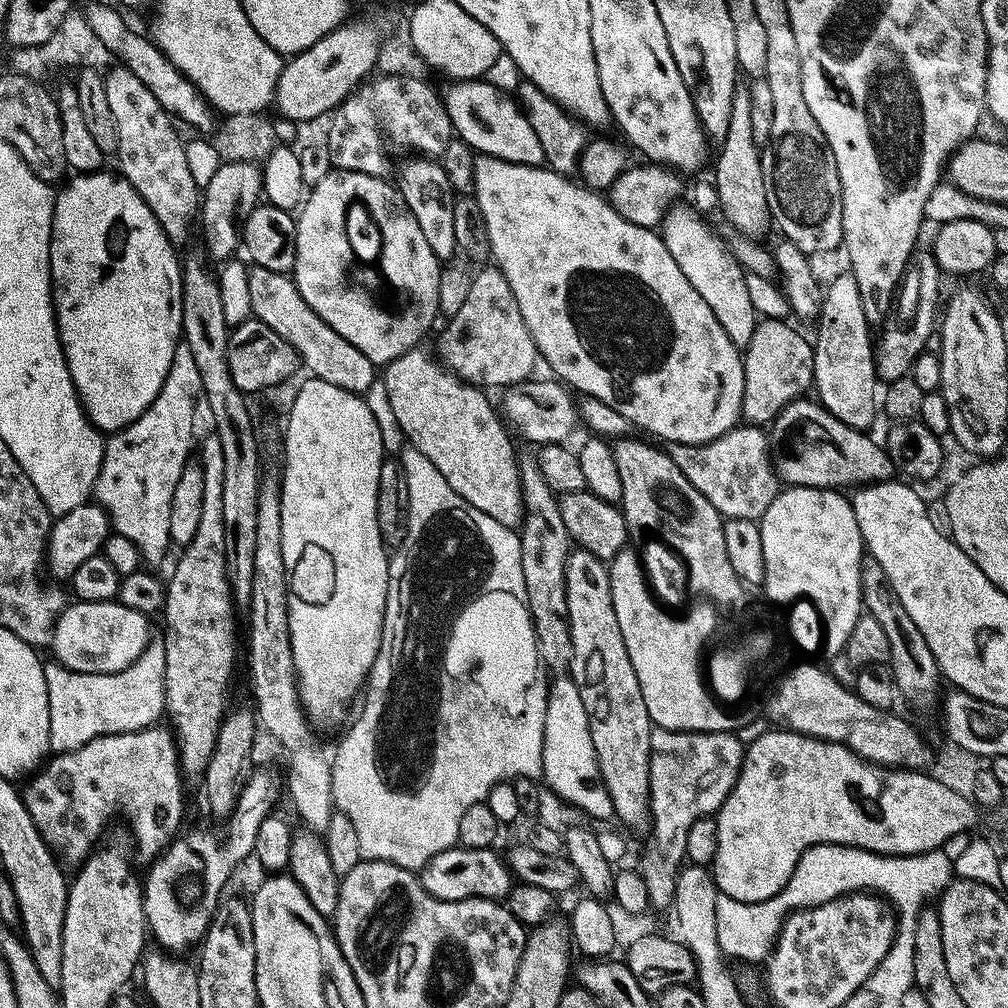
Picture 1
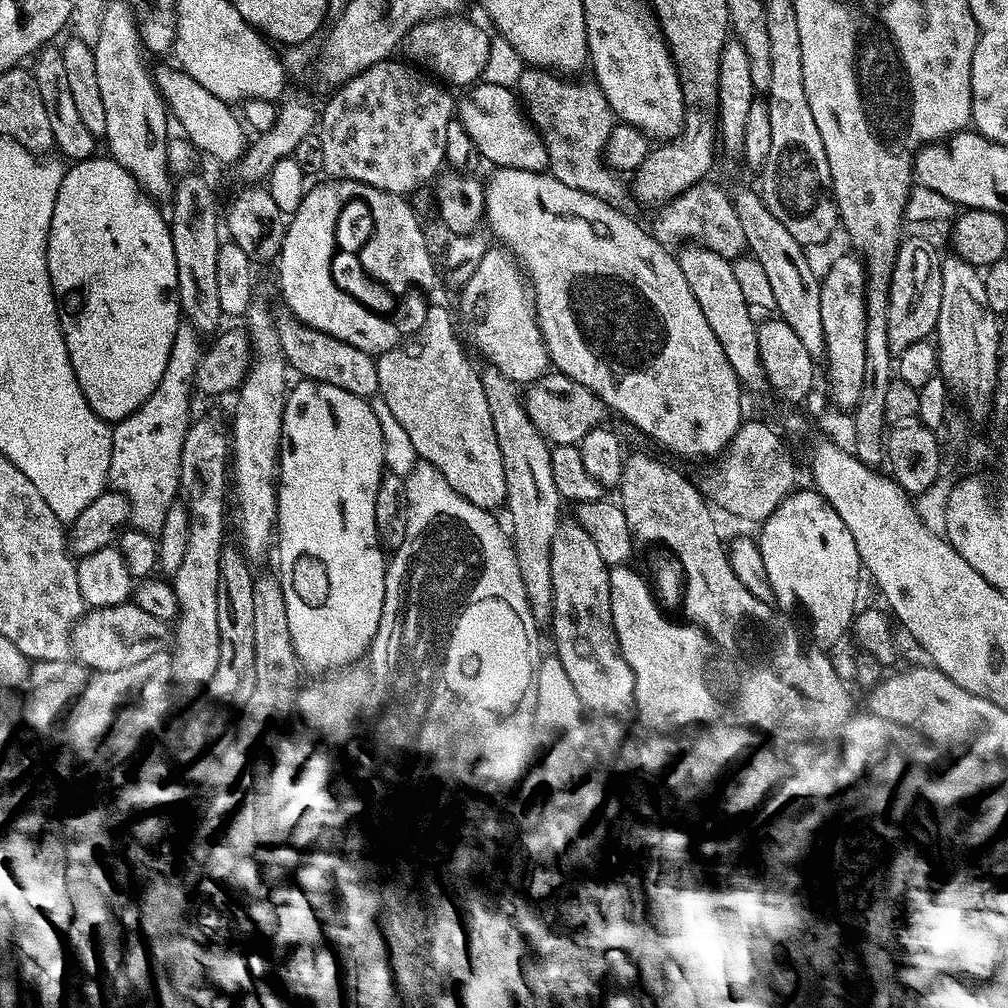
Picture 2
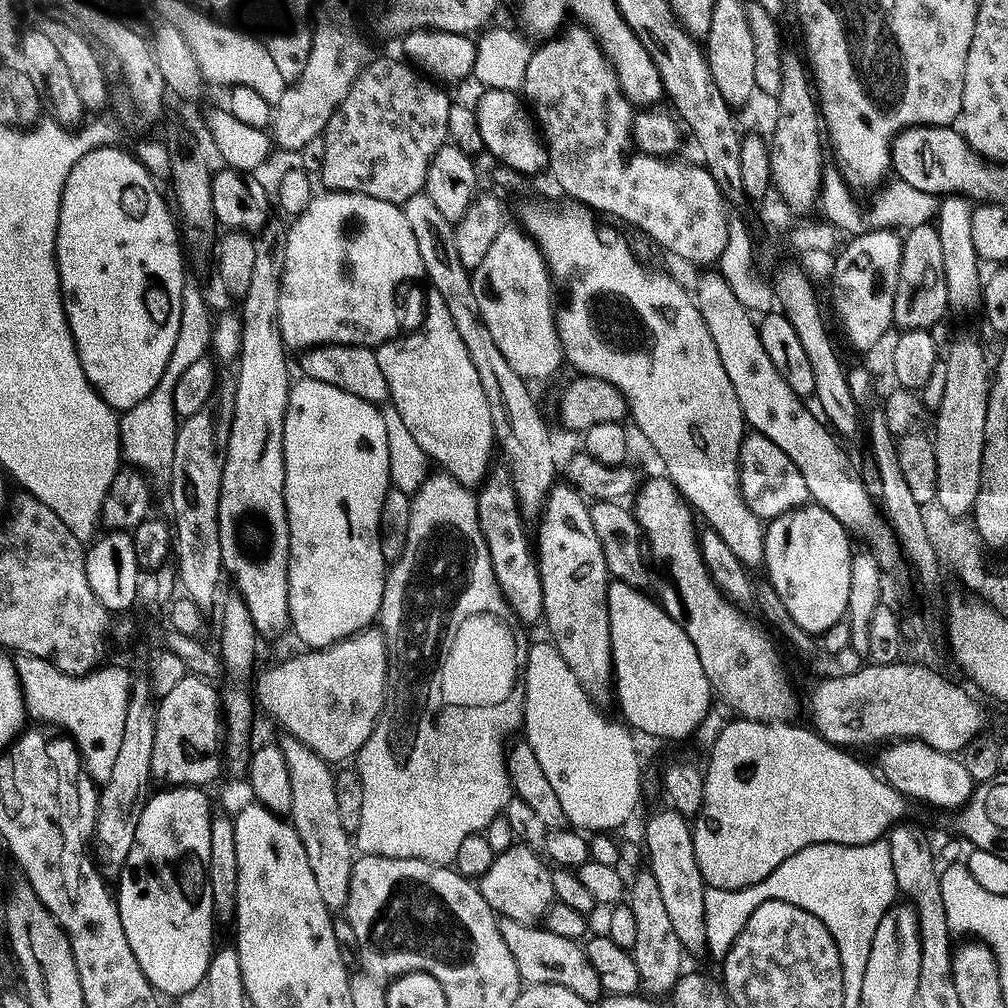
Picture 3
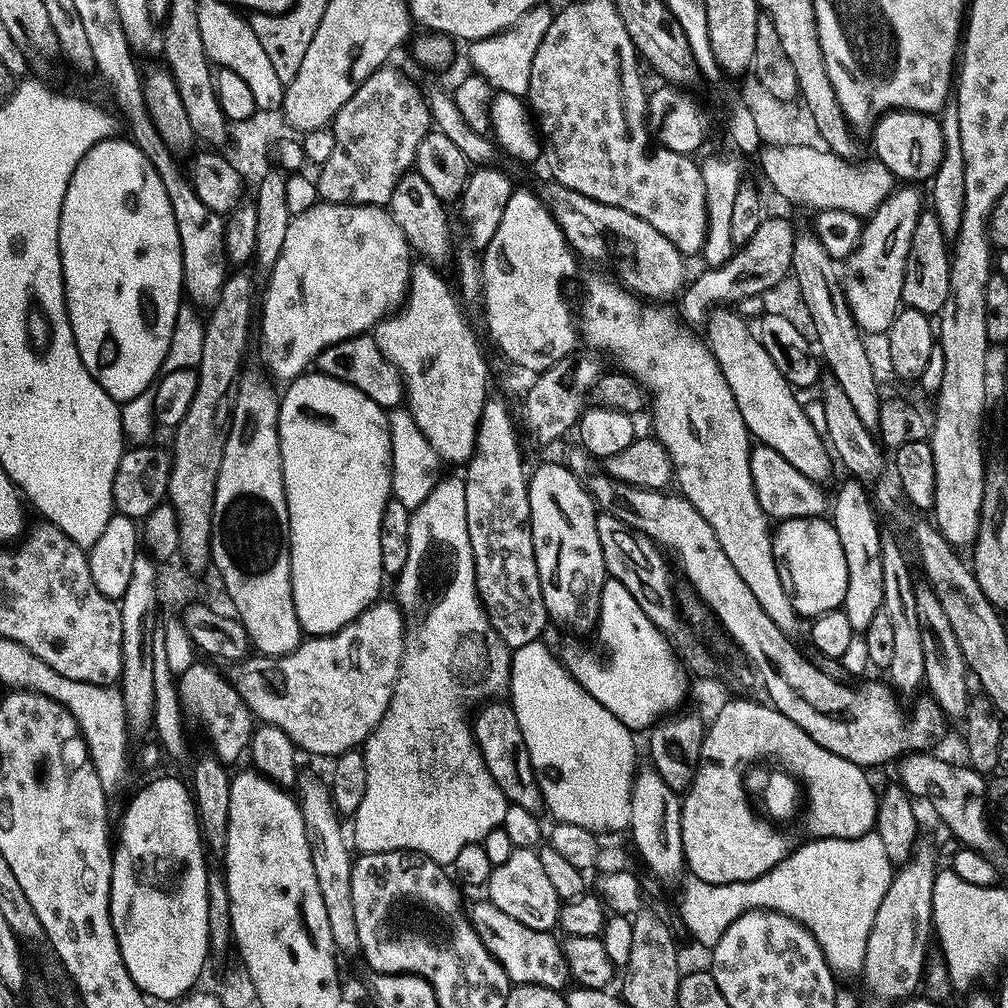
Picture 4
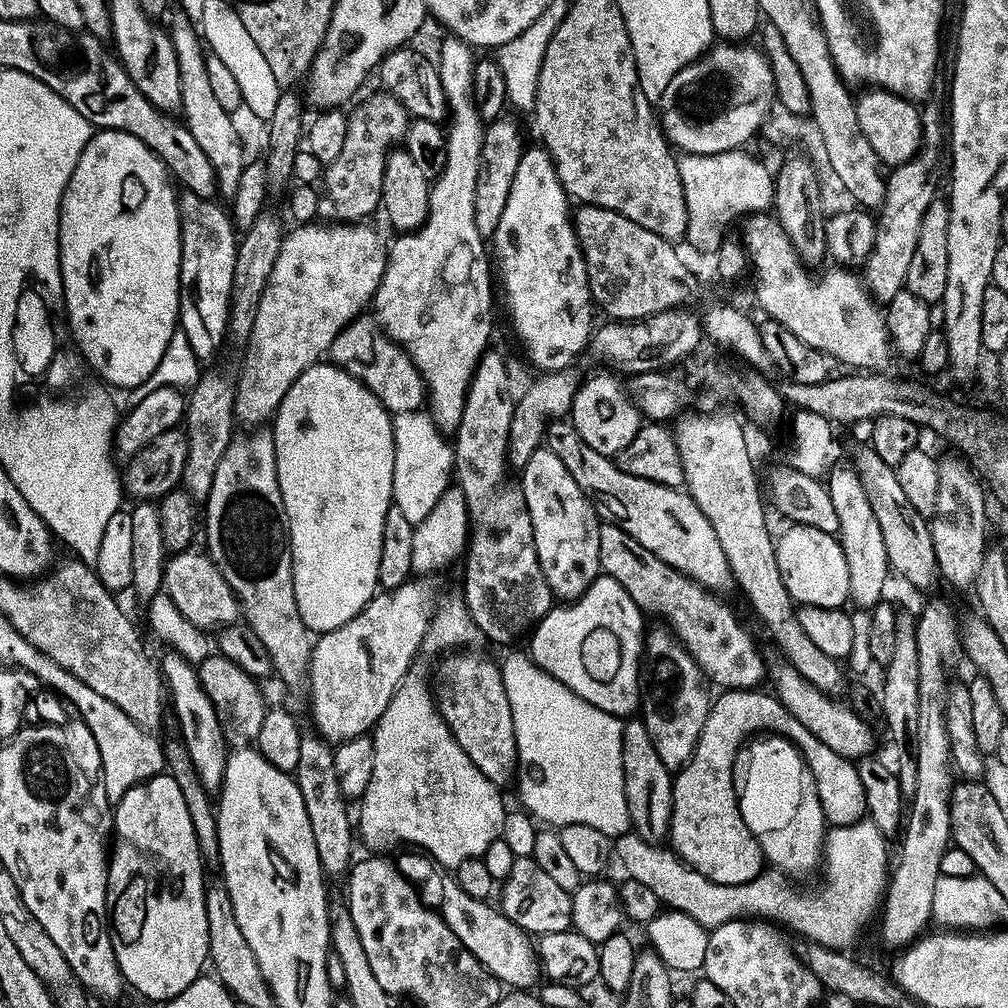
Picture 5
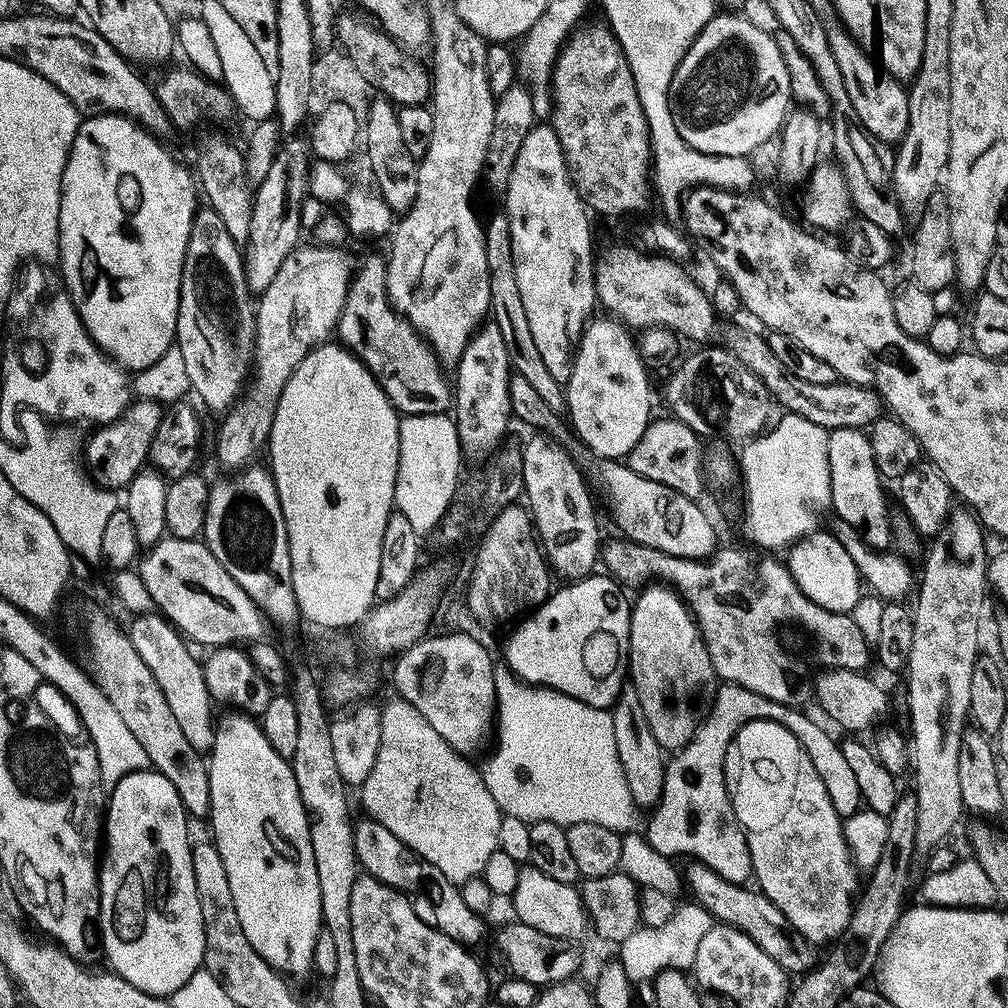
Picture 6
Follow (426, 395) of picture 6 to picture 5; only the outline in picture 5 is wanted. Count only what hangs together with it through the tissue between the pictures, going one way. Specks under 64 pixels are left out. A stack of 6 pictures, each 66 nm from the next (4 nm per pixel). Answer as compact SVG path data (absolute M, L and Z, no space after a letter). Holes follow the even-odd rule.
M371 315L361 316L342 333L338 350L331 353L330 360L337 368L350 373L355 380L362 381L393 417L418 412L425 407L428 385L424 383L424 375L408 357L408 353L385 334Z

